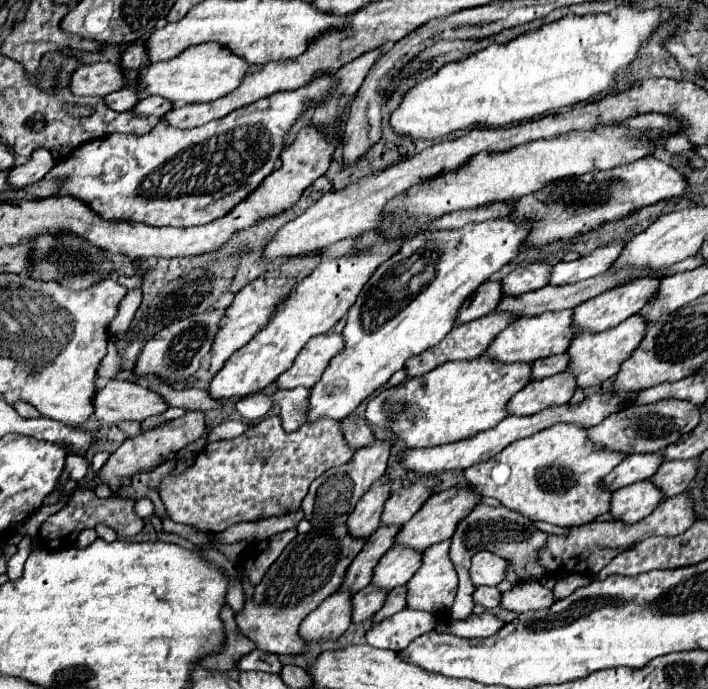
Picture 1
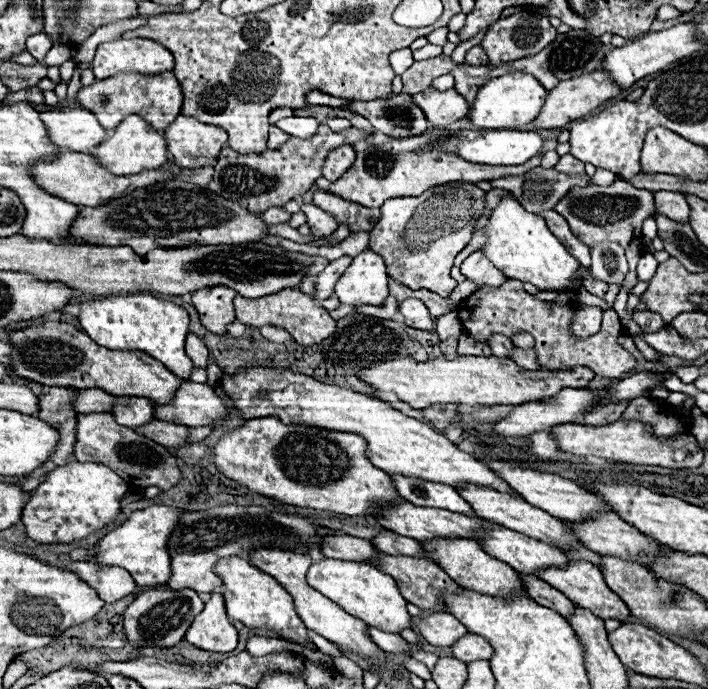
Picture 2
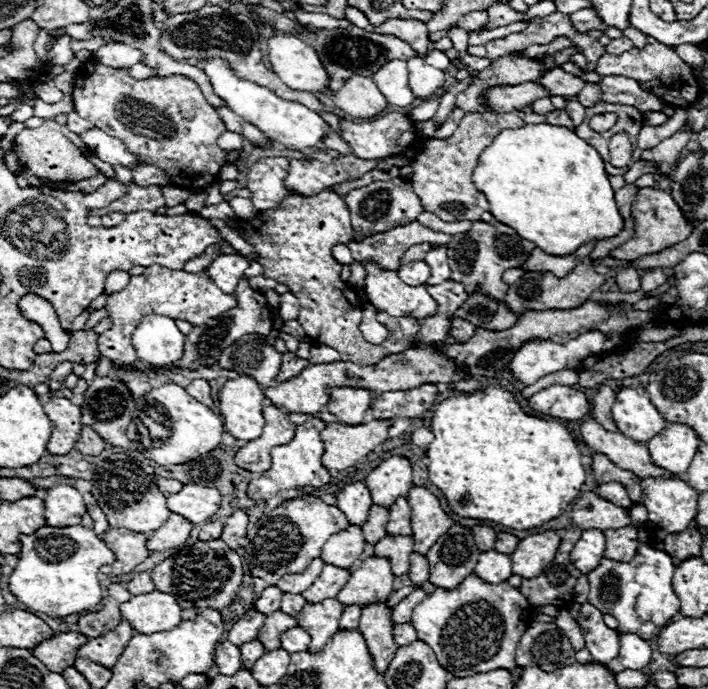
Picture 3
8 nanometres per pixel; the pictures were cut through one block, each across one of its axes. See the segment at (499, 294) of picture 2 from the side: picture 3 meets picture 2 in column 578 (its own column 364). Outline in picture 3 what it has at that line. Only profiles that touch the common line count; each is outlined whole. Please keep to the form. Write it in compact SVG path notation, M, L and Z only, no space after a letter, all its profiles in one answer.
M324 190L312 198L288 196L280 208L258 212L254 218L238 220L240 236L252 244L264 266L264 276L274 278L280 284L286 284L292 294L300 300L300 316L306 336L316 344L326 344L340 352L340 358L346 362L356 362L358 366L372 366L386 358L388 354L400 354L412 348L412 340L420 332L420 324L414 318L390 316L378 310L377 319L390 332L388 340L382 344L370 344L360 334L360 300L356 300L354 290L340 280L342 264L332 258L332 246L346 244L352 240L354 230L350 222L350 212L344 206L344 198L332 190Z

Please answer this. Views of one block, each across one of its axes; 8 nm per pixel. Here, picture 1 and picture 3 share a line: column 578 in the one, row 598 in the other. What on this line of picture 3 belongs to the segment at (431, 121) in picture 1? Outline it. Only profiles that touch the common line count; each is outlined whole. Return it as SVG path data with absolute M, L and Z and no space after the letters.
M42 526L34 534L20 538L20 544L18 564L10 574L10 592L22 604L36 612L44 612L50 618L64 618L102 602L98 568L112 564L114 552L90 528Z

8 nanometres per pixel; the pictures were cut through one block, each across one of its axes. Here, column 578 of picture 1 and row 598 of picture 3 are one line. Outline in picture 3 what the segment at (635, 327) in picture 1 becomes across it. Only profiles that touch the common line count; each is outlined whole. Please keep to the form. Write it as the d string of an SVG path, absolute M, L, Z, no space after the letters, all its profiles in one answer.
M374 556L366 558L360 568L352 570L336 600L344 606L368 606L374 602L384 602L392 592L392 580L394 576L390 560Z

